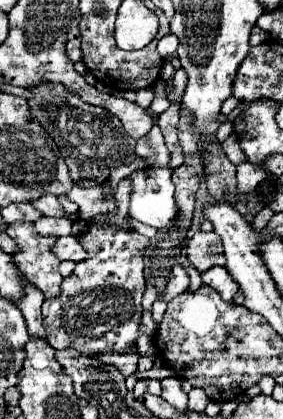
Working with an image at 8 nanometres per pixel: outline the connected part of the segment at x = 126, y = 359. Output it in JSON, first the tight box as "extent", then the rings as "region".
{"extent":[98,351,140,377],"region":[[[136,351],[136,353],[124,353],[124,355],[102,353],[102,355],[98,355],[98,359],[100,359],[102,363],[106,363],[106,365],[114,365],[114,367],[118,367],[120,373],[122,373],[124,377],[128,377],[128,375],[132,375],[132,373],[136,371],[140,355],[138,355],[138,351]]]}

